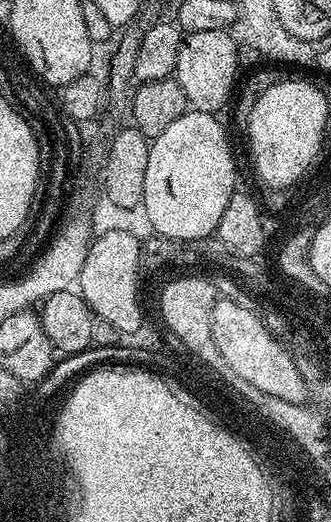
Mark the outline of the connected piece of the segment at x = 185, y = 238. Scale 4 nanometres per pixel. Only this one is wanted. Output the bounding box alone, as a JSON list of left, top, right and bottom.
[142,110,237,244]

